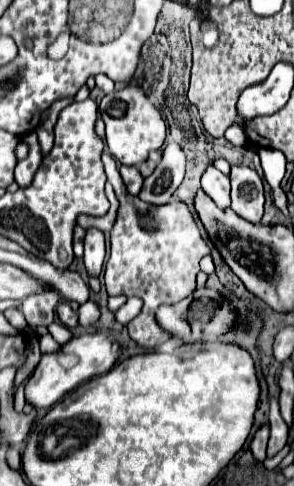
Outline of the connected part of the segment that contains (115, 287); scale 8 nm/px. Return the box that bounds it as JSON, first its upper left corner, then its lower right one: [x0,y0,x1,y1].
[102,153,210,349]

